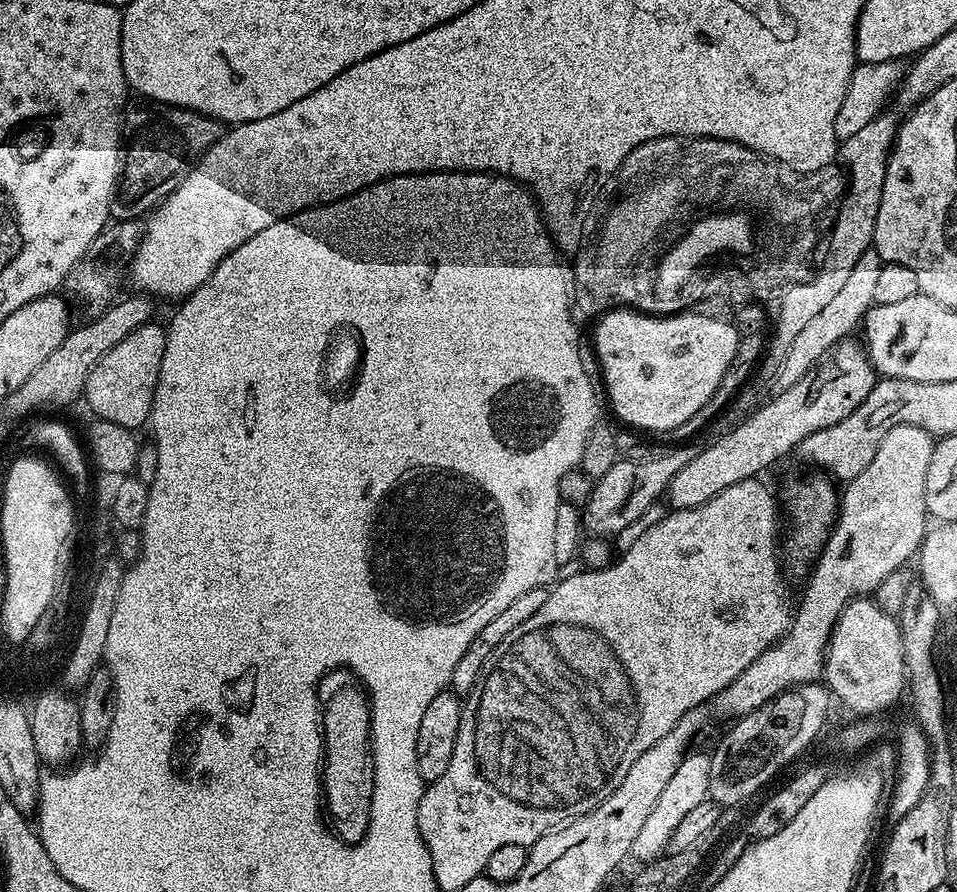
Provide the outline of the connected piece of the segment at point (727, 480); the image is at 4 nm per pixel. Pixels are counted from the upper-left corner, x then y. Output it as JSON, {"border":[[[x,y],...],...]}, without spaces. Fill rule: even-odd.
{"border":[[[847,338],[840,341],[836,347],[825,353],[823,360],[812,369],[808,376],[784,392],[775,393],[772,396],[773,400],[764,400],[756,412],[750,414],[736,428],[729,430],[728,433],[717,435],[713,439],[713,444],[703,445],[697,456],[674,474],[673,480],[668,484],[666,500],[672,503],[671,507],[673,509],[693,508],[710,502],[718,494],[722,494],[722,490],[734,486],[734,482],[750,480],[764,474],[760,472],[766,471],[775,460],[782,459],[791,448],[792,451],[799,449],[800,444],[810,434],[818,430],[826,430],[826,426],[834,426],[834,422],[842,422],[842,418],[854,414],[854,410],[862,406],[862,402],[876,385],[878,373],[868,361],[868,349],[863,343],[856,341],[855,344],[853,340]]]}

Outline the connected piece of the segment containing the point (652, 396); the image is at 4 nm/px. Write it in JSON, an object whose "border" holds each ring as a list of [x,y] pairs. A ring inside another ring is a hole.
{"border":[[[609,310],[597,319],[600,321],[596,324],[596,356],[600,359],[600,372],[604,375],[604,388],[608,391],[608,400],[612,403],[617,418],[625,420],[628,423],[625,425],[629,429],[643,430],[642,428],[645,428],[648,432],[670,434],[675,428],[682,426],[682,422],[686,422],[692,415],[698,414],[698,410],[702,410],[702,406],[706,406],[706,402],[710,400],[710,394],[714,394],[714,390],[718,390],[718,386],[722,382],[722,374],[726,374],[728,367],[734,362],[736,351],[740,345],[740,335],[731,319],[719,320],[716,316],[699,316],[698,313],[699,311],[696,310],[688,310],[683,314],[657,316],[635,310]]]}

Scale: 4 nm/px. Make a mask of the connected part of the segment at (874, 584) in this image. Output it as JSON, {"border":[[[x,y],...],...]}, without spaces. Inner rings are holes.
{"border":[[[899,424],[894,426],[878,442],[878,450],[874,458],[858,474],[858,478],[847,481],[845,490],[839,497],[838,515],[832,525],[824,549],[811,565],[812,577],[804,588],[804,597],[799,597],[798,607],[794,612],[791,627],[777,644],[772,644],[758,656],[734,682],[730,682],[714,697],[714,705],[720,712],[733,712],[739,718],[758,710],[766,702],[770,702],[780,692],[795,688],[798,684],[815,684],[824,674],[824,657],[828,651],[828,640],[832,637],[834,626],[838,622],[838,614],[852,600],[859,600],[875,593],[882,578],[890,578],[890,574],[901,571],[908,559],[915,557],[920,551],[920,543],[930,527],[930,517],[926,506],[926,469],[930,466],[930,454],[934,437],[931,432],[918,426]]]}

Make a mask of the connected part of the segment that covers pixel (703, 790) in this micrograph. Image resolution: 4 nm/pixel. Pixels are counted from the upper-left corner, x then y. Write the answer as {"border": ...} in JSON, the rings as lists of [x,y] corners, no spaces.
{"border":[[[707,751],[696,752],[685,755],[684,761],[674,770],[674,775],[670,777],[670,782],[666,782],[666,787],[662,794],[658,794],[658,802],[650,809],[650,814],[646,818],[642,830],[638,830],[638,838],[634,838],[631,859],[639,862],[651,862],[665,855],[670,838],[674,830],[678,830],[678,822],[698,806],[698,802],[709,799],[708,787],[710,786],[710,762],[711,755]]]}

